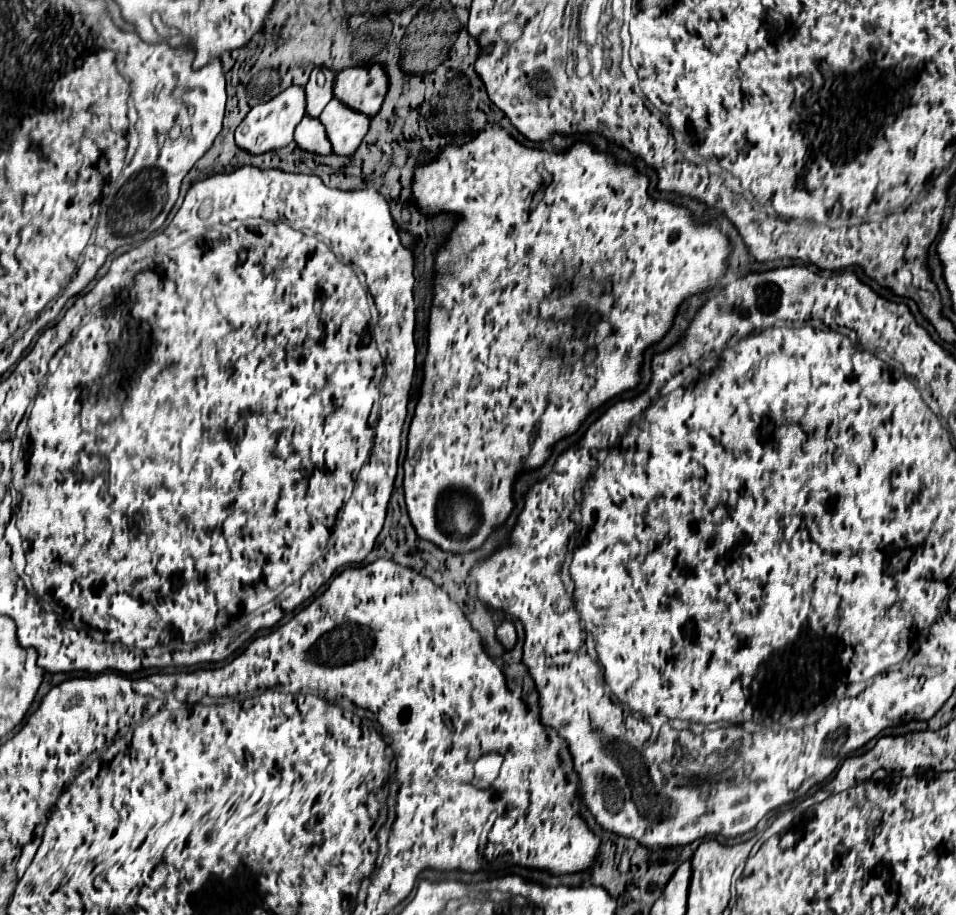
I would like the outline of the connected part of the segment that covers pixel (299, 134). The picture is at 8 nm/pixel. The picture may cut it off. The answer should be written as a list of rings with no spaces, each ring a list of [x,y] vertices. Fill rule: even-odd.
[[[305,117],[297,127],[295,127],[295,137],[293,141],[297,143],[299,149],[317,153],[317,155],[329,155],[331,153],[331,143],[325,135],[325,127],[321,125],[319,119],[309,119]]]

